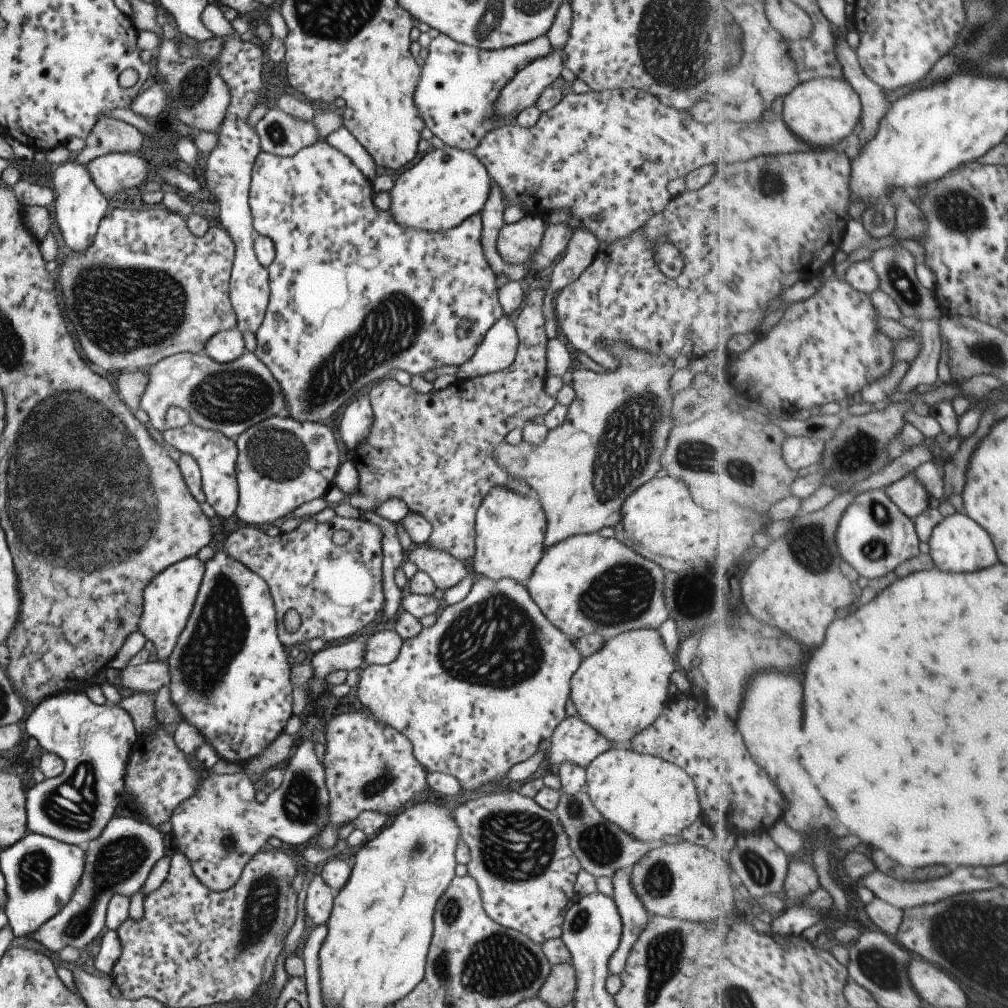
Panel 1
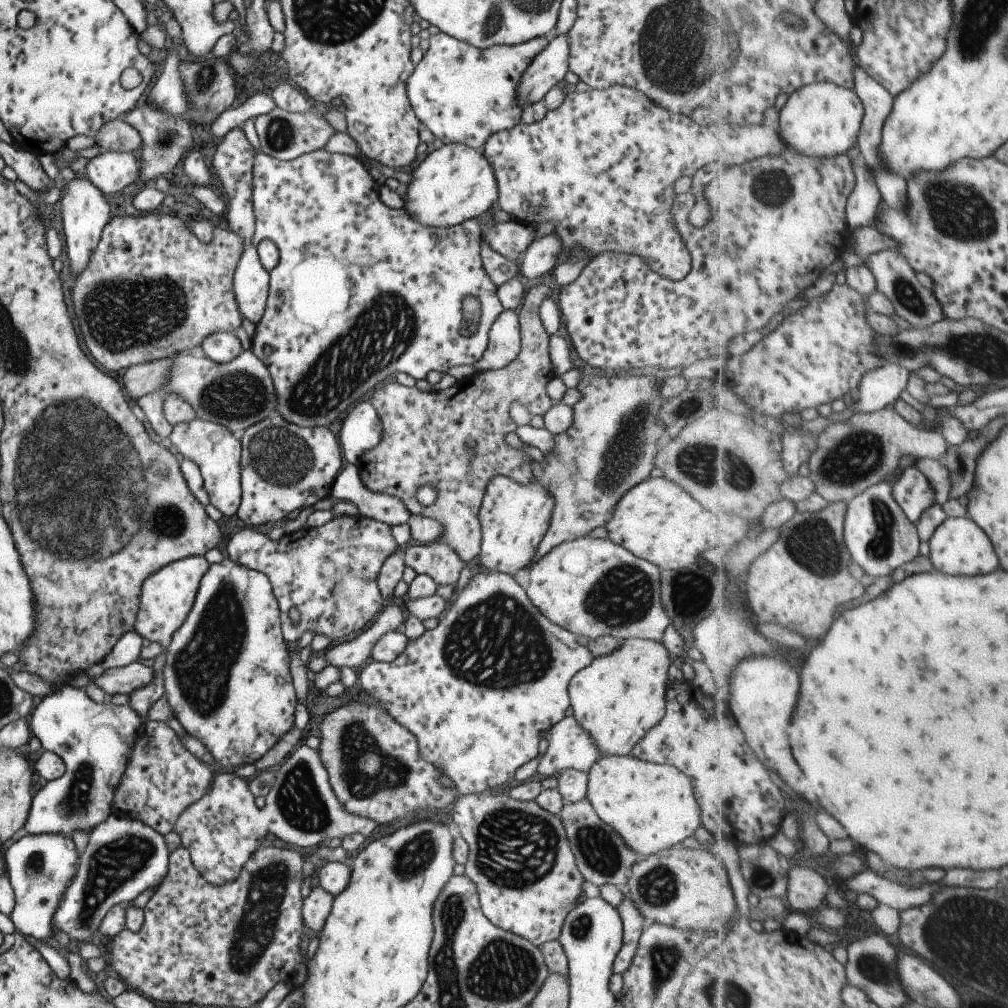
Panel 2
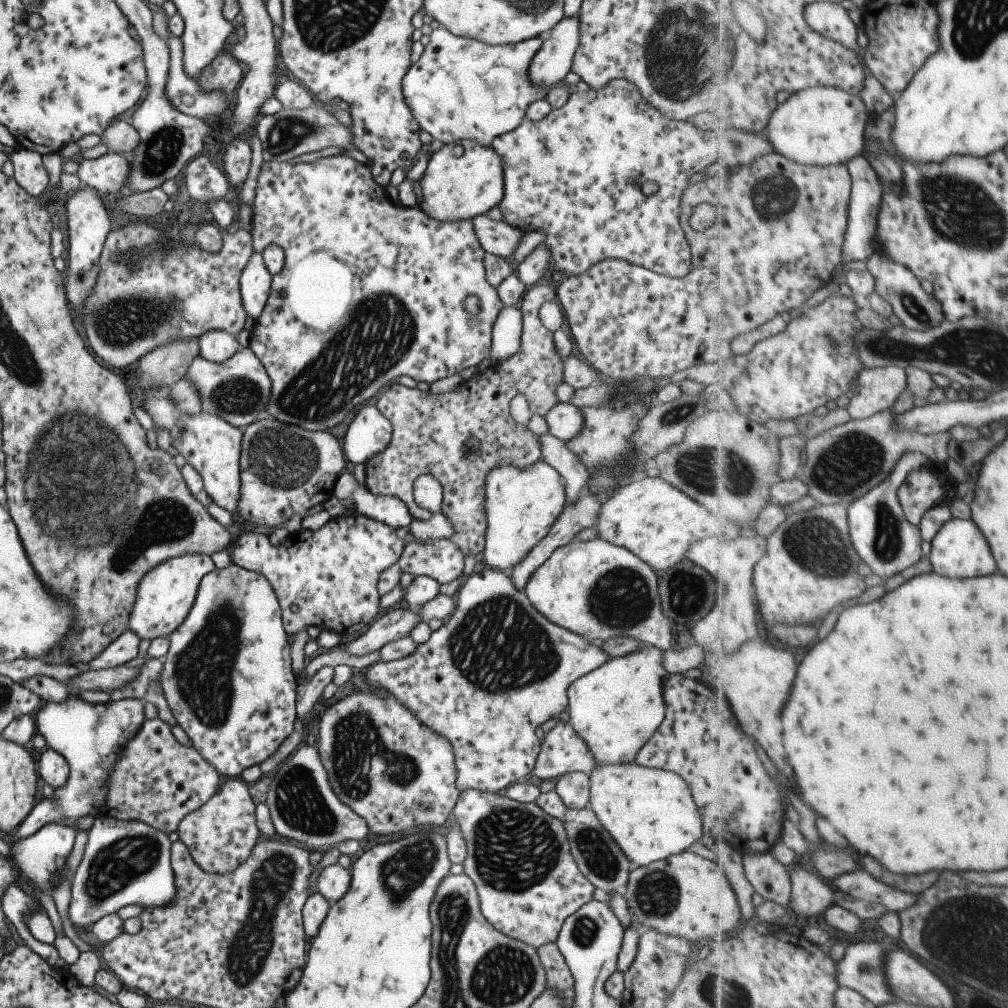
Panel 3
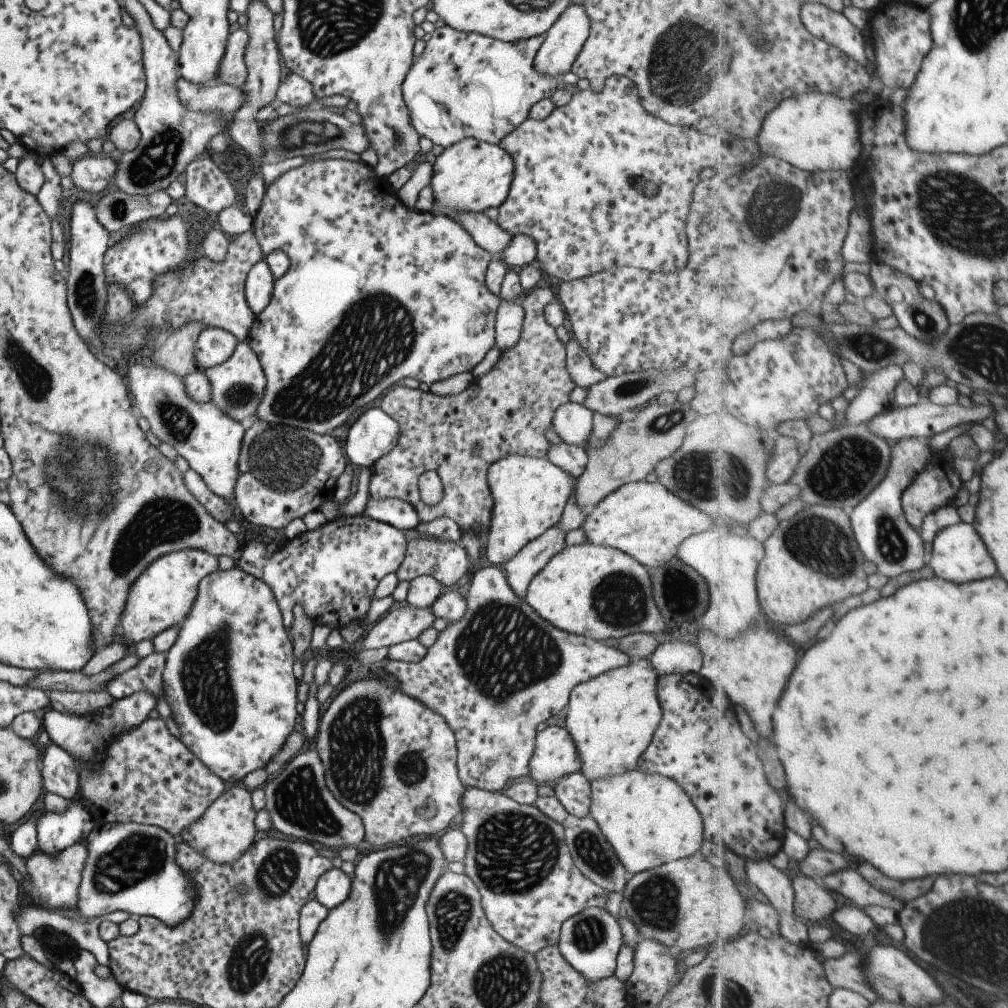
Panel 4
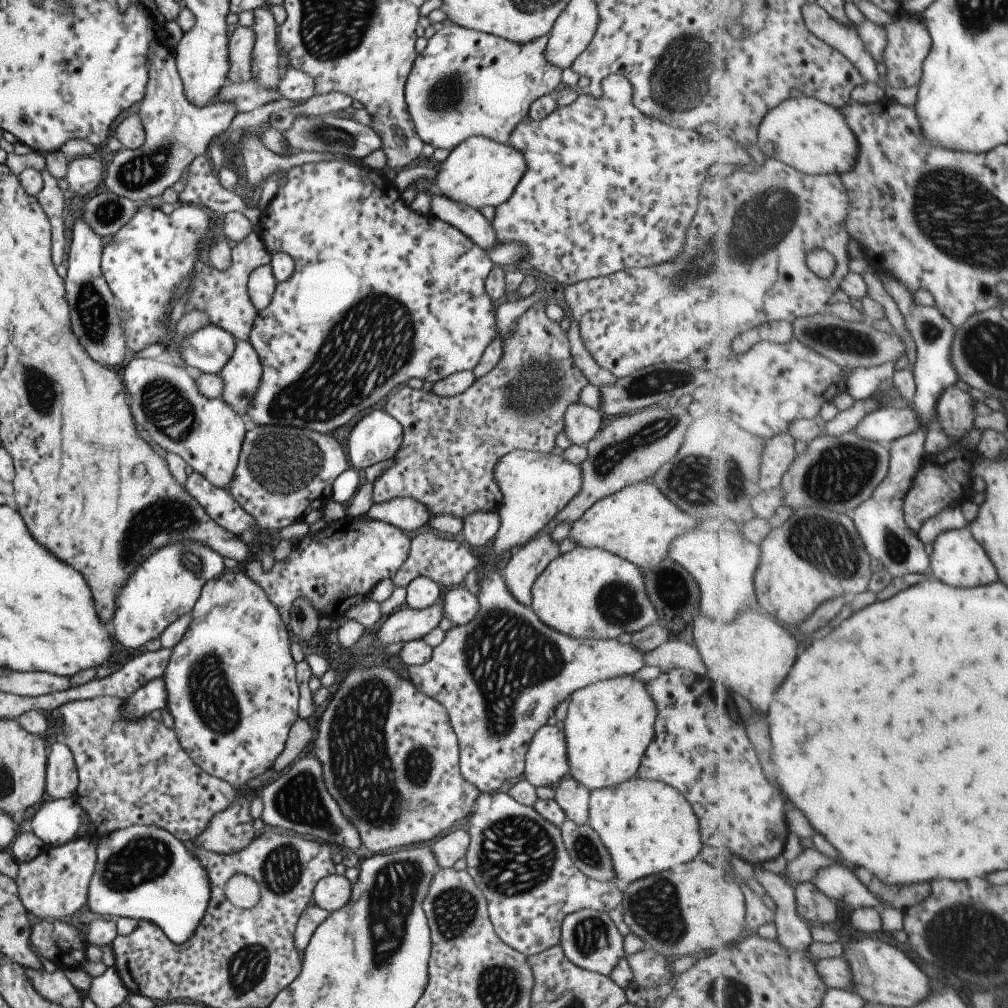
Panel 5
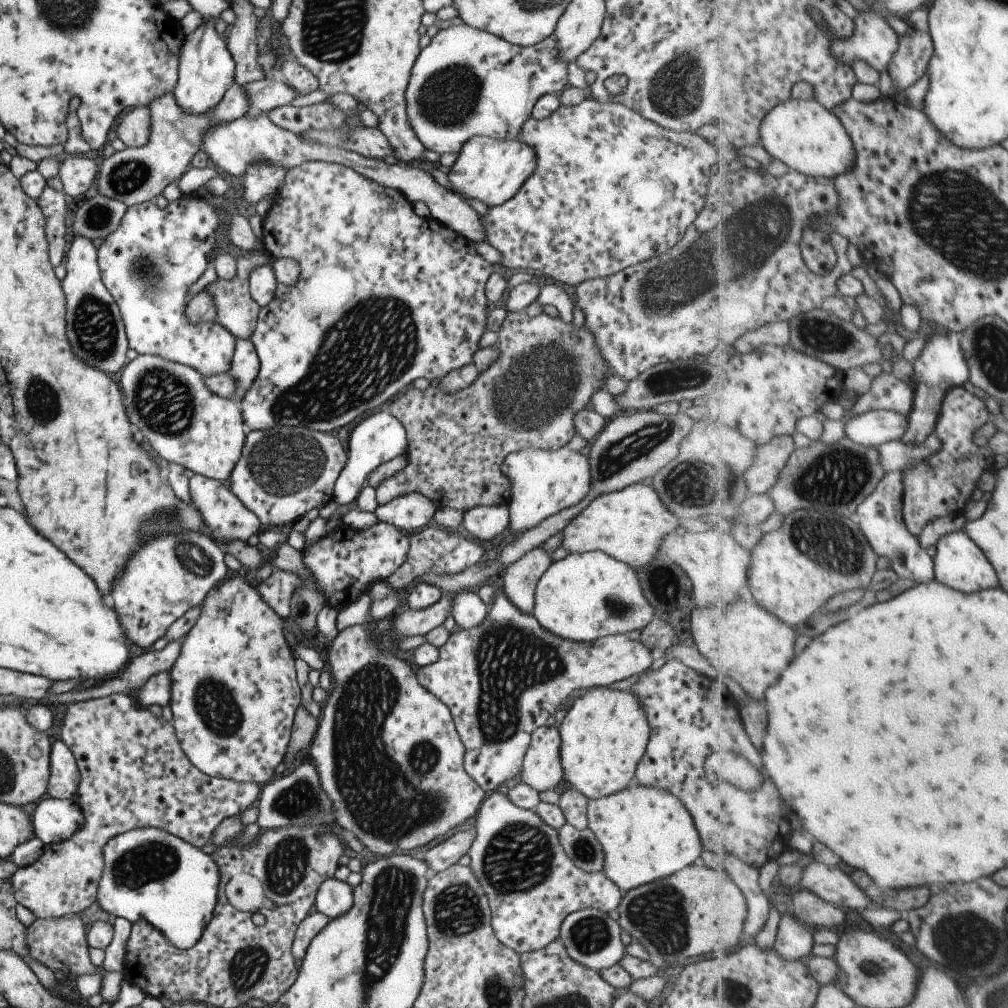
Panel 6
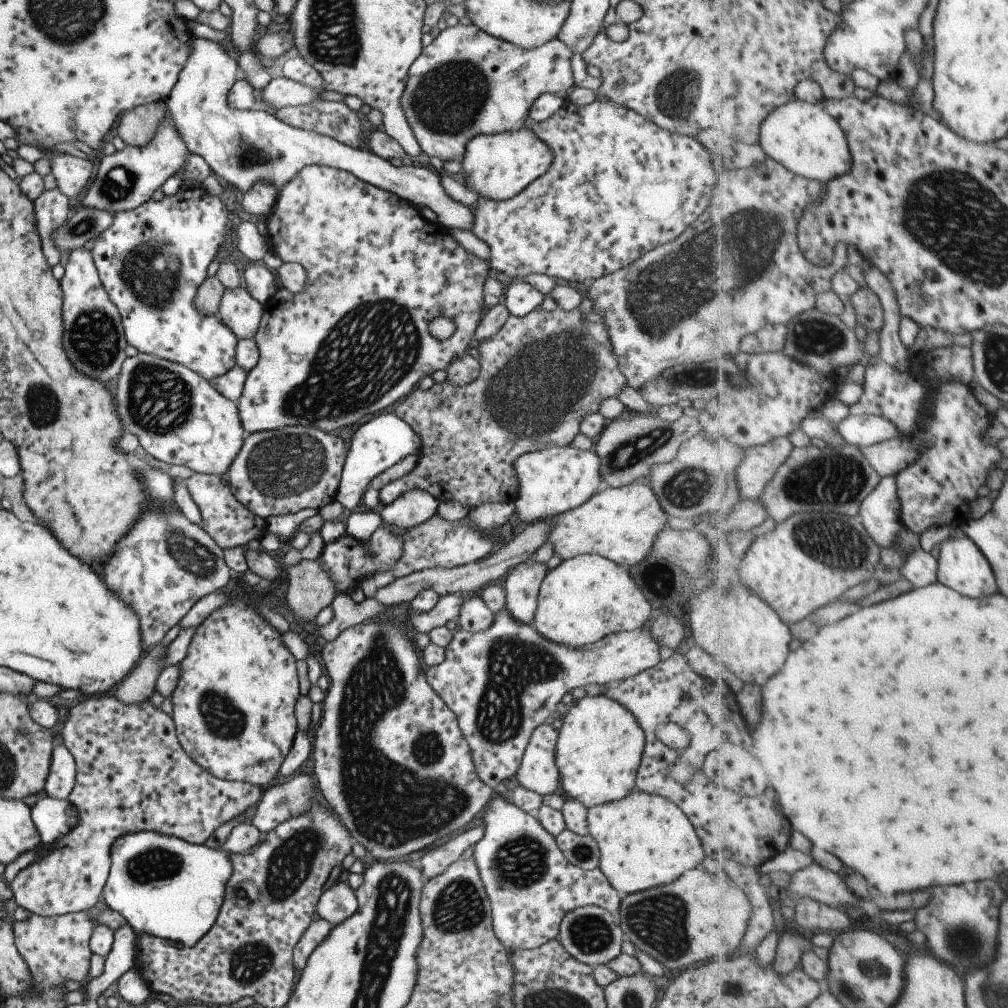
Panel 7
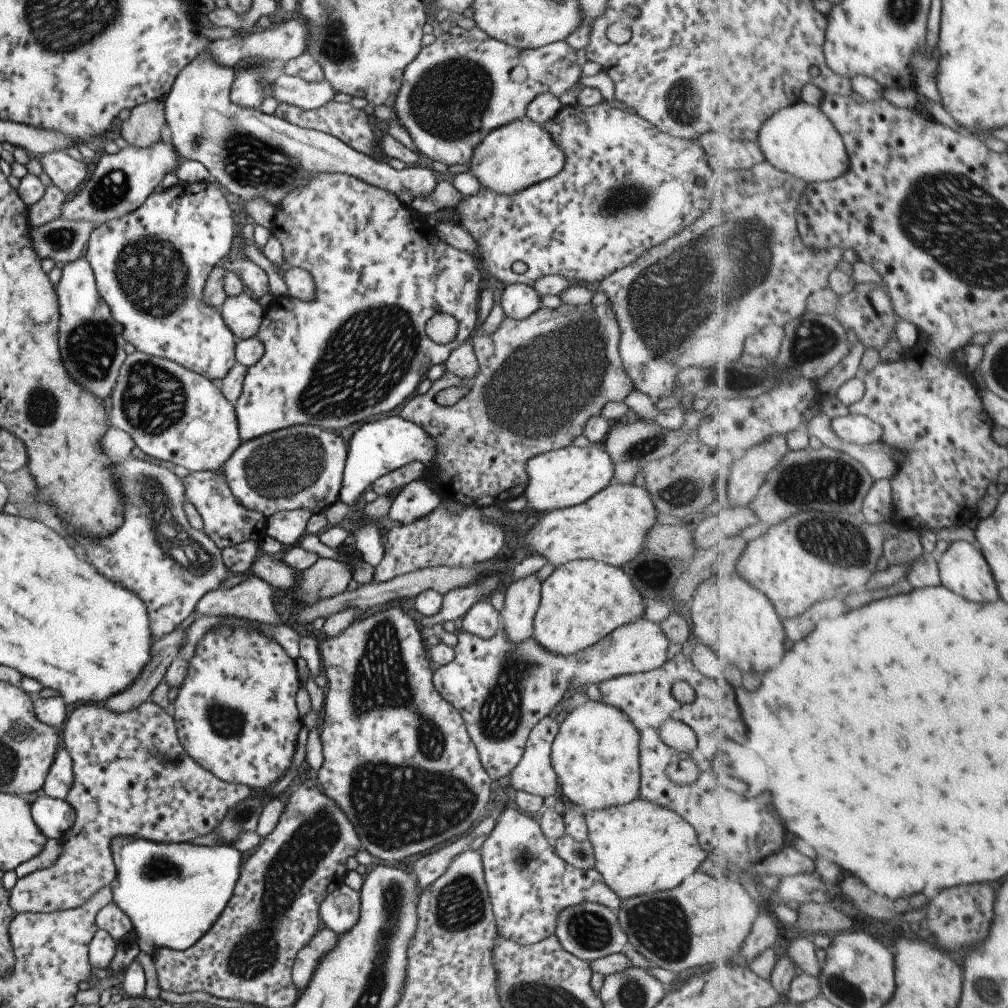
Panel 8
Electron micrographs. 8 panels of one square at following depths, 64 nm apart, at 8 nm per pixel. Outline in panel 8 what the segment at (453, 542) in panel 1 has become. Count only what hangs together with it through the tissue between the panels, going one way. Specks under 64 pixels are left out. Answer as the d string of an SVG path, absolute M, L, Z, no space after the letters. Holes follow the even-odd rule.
M608 302L597 304L597 306L589 306L589 304L572 306L560 303L557 308L552 309L540 306L538 309L535 309L535 312L532 312L529 316L521 320L505 317L493 334L490 336L476 336L474 334L471 337L471 343L475 358L478 362L478 368L473 376L469 379L458 379L454 374L451 374L445 369L442 378L433 381L428 392L424 394L415 392L411 398L405 400L405 402L401 404L399 410L399 416L403 420L412 422L418 427L421 427L432 438L434 444L432 469L430 471L425 471L424 466L421 479L428 483L433 489L433 492L438 494L439 498L455 500L465 507L473 506L481 508L489 505L503 504L523 495L527 482L527 475L524 471L527 459L553 449L560 449L567 445L571 445L571 441L582 433L582 426L590 416L599 415L600 410L607 401L622 401L623 397L634 388L631 379L623 370L622 362L618 355L618 324L616 323ZM461 385L466 385L468 391L453 405L446 407L435 402L435 394L437 394L439 390Z

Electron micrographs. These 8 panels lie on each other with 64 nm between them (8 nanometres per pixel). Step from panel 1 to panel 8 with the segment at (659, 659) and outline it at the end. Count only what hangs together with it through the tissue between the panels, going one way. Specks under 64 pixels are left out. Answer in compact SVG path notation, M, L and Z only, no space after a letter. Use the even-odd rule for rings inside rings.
M585 700L565 716L550 748L559 799L584 811L617 807L638 797L640 736L627 716L611 705Z

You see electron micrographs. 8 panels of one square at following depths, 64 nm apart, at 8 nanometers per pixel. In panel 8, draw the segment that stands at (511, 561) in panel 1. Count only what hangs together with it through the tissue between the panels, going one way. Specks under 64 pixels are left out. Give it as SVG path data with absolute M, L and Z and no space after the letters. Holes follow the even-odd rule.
M596 443L584 448L571 444L535 455L526 460L524 468L527 475L524 488L525 508L541 513L581 504L611 483L614 474L610 457L602 449L602 444Z

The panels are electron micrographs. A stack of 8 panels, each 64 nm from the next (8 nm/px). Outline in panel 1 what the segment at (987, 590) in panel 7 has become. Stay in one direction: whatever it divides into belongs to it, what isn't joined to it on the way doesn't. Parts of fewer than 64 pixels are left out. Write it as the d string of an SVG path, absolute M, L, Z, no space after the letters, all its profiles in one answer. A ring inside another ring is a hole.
M953 513L945 517L933 529L929 544L929 553L936 562L936 566L947 572L966 573L989 568L999 562L997 548L993 538L978 522L967 513Z

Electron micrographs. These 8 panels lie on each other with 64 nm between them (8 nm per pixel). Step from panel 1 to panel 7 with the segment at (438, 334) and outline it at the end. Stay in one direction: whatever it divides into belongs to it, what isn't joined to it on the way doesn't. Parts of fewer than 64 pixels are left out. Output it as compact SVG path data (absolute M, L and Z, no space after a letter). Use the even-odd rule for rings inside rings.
M307 165L282 186L264 224L266 235L262 237L267 244L268 251L282 260L300 264L304 268L305 280L303 288L299 292L292 293L285 288L276 289L271 298L264 302L263 312L252 338L258 348L258 361L246 374L241 394L236 400L243 430L247 430L249 433L258 433L272 431L285 425L317 426L317 416L319 416L319 430L336 433L342 426L355 424L359 418L367 420L371 414L377 414L377 412L389 408L391 404L399 402L414 390L419 378L429 376L435 370L445 371L451 362L462 359L467 350L474 345L473 333L485 312L483 307L484 282L489 274L492 274L491 268L486 261L473 256L460 244L457 244L449 230L442 228L439 224L428 223L421 218L417 208L400 196L363 182L350 172L338 168ZM437 317L448 318L453 323L454 329L449 338L437 340L429 334L429 323Z

